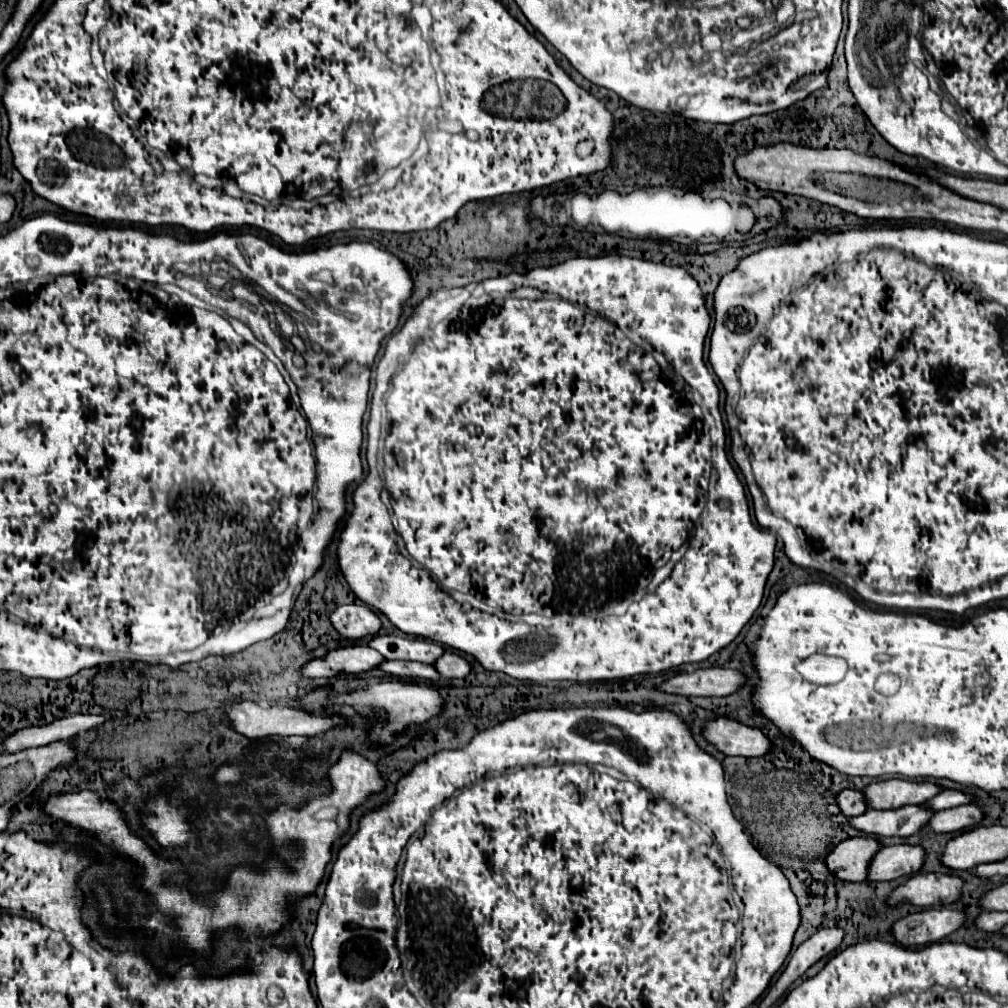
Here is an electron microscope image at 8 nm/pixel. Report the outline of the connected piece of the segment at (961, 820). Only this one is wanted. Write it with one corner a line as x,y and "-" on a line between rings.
964,804
964,806
956,806
956,808
948,808
948,810
940,810
934,812
926,824
926,828
930,828
936,834
954,834
958,830
964,830
968,826
974,826
978,822
982,822
984,814
978,806
972,804

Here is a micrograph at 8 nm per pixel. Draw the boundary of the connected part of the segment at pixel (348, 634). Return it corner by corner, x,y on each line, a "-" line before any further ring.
364,604
338,606
330,614
330,622
340,636
350,640
374,636
380,630
380,618

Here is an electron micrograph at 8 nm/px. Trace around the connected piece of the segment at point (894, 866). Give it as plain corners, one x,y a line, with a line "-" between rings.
886,846
880,848
868,864
868,882
896,880
900,876
916,874
924,862
924,850
920,846

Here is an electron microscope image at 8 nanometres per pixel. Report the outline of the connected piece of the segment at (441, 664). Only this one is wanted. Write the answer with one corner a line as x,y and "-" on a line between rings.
444,652
434,662
434,668
442,678
466,678
470,672
470,664
462,656
452,652

